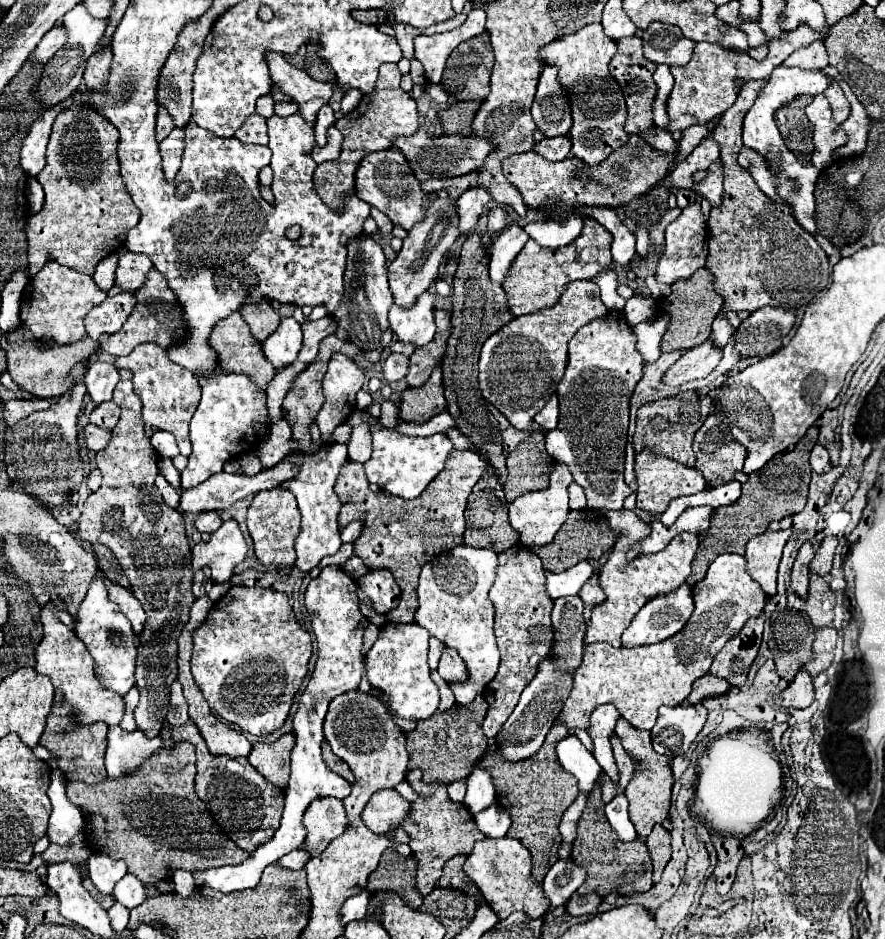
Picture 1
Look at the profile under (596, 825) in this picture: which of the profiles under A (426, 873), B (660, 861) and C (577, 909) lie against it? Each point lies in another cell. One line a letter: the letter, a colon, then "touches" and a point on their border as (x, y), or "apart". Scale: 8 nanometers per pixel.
A: apart
B: touches (650, 860)
C: touches (589, 893)

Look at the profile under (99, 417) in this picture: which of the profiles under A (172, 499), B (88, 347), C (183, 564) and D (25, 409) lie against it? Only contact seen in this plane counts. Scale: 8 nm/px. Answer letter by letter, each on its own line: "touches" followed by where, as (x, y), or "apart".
A: apart
B: apart
C: touches (119, 413)
D: apart

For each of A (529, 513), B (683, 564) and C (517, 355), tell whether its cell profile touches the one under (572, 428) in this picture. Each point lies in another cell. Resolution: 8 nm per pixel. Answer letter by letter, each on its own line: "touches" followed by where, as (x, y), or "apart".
A: touches (568, 469)
B: touches (613, 509)
C: touches (567, 347)

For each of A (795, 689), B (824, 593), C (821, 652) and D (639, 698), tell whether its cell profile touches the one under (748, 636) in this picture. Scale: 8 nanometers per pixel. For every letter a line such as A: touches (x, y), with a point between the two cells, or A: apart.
A: apart
B: apart
C: apart
D: touches (731, 638)

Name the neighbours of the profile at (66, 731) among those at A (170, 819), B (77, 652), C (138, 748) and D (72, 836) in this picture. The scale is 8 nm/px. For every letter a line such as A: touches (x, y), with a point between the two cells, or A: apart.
A: touches (88, 783)
B: touches (71, 714)
C: touches (104, 753)
D: touches (62, 772)

